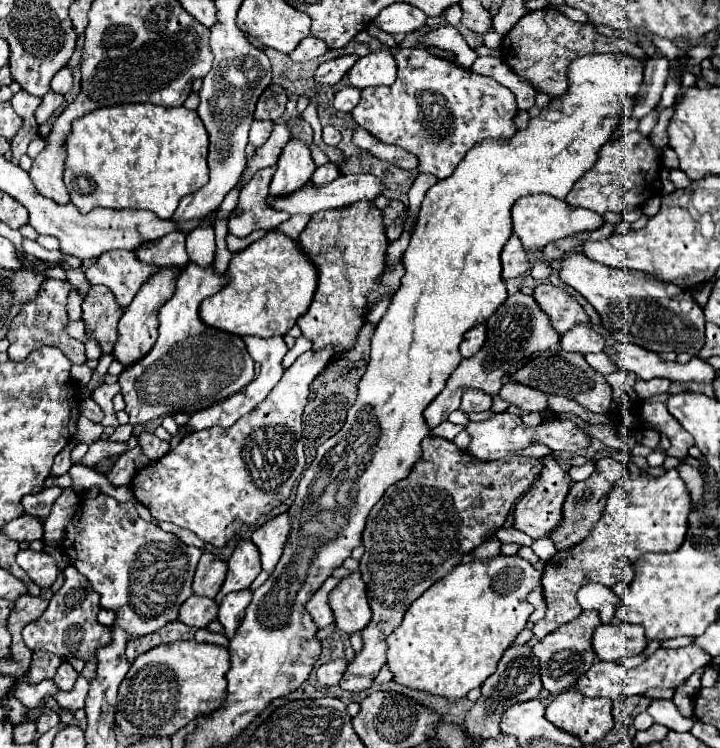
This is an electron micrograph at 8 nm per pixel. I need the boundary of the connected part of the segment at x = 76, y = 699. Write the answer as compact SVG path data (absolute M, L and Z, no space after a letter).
M81 678L81 684L75 684L73 690L69 692L57 692L53 698L57 700L59 706L69 708L69 710L79 710L85 706L85 698L89 692L89 682L85 678Z

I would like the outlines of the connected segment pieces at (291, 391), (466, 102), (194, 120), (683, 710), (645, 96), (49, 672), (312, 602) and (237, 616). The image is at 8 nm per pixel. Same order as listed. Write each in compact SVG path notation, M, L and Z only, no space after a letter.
M331 348L301 354L295 360L295 364L285 370L285 374L275 384L271 394L263 400L261 408L257 408L257 412L243 416L241 420L237 420L237 424L233 424L227 430L211 428L189 434L179 442L179 446L173 452L139 470L131 482L137 500L149 508L153 518L187 528L195 532L203 542L213 544L215 548L223 548L229 540L245 536L259 522L259 518L271 514L279 504L283 504L289 498L295 480L303 472L305 456L301 440L301 416L307 404L309 386L315 380L315 376L325 370L325 366L331 360L331 354Z
M399 48L393 56L397 62L397 80L385 88L365 88L361 92L361 102L353 108L351 116L377 140L415 154L419 158L419 172L433 174L439 180L443 180L453 174L453 170L465 158L465 154L481 140L509 140L513 134L517 134L517 126L513 122L517 114L515 96L493 78L465 70L455 62L431 56L423 48Z
M117 104L93 110L73 122L65 140L65 186L71 202L81 210L91 208L139 208L157 214L159 218L171 218L179 200L187 194L201 190L207 184L207 144L209 136L195 110L165 108L145 104Z
M675 691L673 702L677 710L684 716L691 716L694 710L694 696L685 692Z
M657 50L657 56L651 56L649 64L645 64L643 84L639 88L639 94L635 96L633 106L631 106L631 116L635 120L641 120L655 108L655 104L659 102L661 92L665 88L667 76L669 76L667 58Z
M33 652L31 668L29 668L31 684L41 682L43 678L53 678L55 670L59 668L59 664L61 664L61 658L59 656L53 656L49 652Z
M329 576L329 578L321 584L321 588L319 588L319 590L309 598L309 602L305 604L305 610L311 614L311 618L313 618L313 622L317 624L317 628L325 628L325 626L333 624L333 612L331 612L331 608L329 608L329 604L327 604L327 596L329 596L329 592L335 588L335 584L337 584L337 578Z
M241 590L241 592L229 594L229 596L221 602L217 620L223 624L227 638L233 638L233 634L237 632L237 628L239 628L239 624L241 624L241 618L245 616L245 608L249 606L251 596L253 596L251 590Z

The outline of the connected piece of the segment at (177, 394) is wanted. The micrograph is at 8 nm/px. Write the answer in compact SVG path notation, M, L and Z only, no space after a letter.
M187 264L183 268L177 278L175 294L157 314L159 338L155 346L119 376L129 424L143 424L175 412L193 414L233 396L253 380L255 362L249 356L245 342L239 336L205 328L197 316L199 302L215 294L223 284L225 276L215 274L213 266L197 268L195 264Z

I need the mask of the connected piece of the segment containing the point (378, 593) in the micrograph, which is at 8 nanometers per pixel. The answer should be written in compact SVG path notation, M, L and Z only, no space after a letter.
M433 434L423 438L421 450L423 454L411 468L409 476L389 486L383 498L371 508L367 526L363 530L361 544L365 548L365 554L359 560L359 572L367 584L367 600L369 600L373 618L361 630L361 636L363 636L361 652L353 662L349 662L339 682L339 686L349 692L367 690L373 684L375 676L385 664L385 652L387 652L385 638L387 634L393 632L395 626L401 624L403 614L411 606L411 602L419 598L431 584L441 580L449 570L453 570L463 560L465 554L473 552L481 542L485 542L491 532L501 528L509 510L531 488L533 480L541 472L539 458L513 456L513 458L503 458L493 462L481 462L481 460L473 460L473 456L469 456L467 450L459 450L453 442Z

